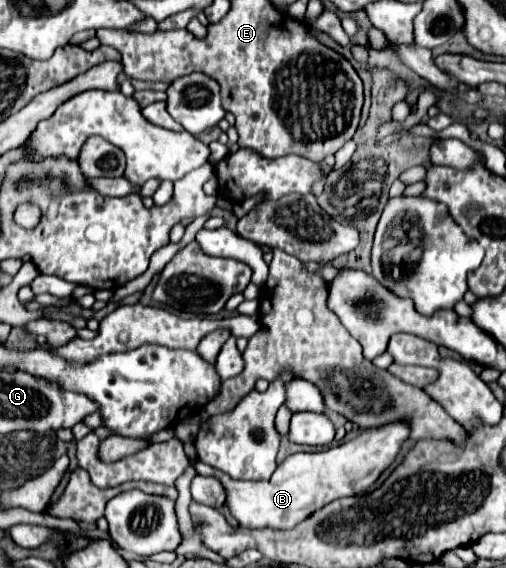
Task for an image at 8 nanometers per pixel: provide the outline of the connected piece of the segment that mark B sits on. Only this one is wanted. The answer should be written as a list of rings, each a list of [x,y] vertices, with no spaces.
[[[394,422],[382,428],[364,430],[358,438],[342,442],[340,446],[332,446],[320,452],[296,452],[288,456],[268,480],[258,482],[242,482],[232,480],[224,472],[210,468],[204,462],[196,462],[198,474],[216,476],[226,488],[226,502],[232,510],[232,516],[240,526],[246,528],[294,528],[298,522],[308,518],[312,512],[330,504],[336,498],[356,496],[368,490],[376,478],[382,474],[386,466],[390,466],[400,450],[400,444],[408,438],[408,426],[402,422]]]

